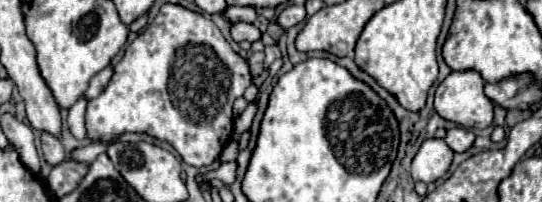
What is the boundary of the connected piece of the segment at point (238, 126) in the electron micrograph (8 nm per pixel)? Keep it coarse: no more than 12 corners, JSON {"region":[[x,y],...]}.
{"region":[[249,104],[241,116],[235,118],[233,142],[241,138],[241,134],[249,130],[253,122],[255,104]]}

